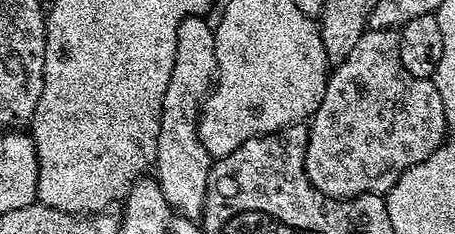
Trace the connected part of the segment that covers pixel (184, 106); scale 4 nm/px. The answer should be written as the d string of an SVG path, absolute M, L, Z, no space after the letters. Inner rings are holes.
M202 16L185 17L181 26L177 26L177 50L173 74L169 74L169 86L165 86L153 176L161 186L161 194L165 194L165 202L188 218L199 218L203 214L213 157L207 153L199 137L199 111L216 83L218 71L214 31Z

